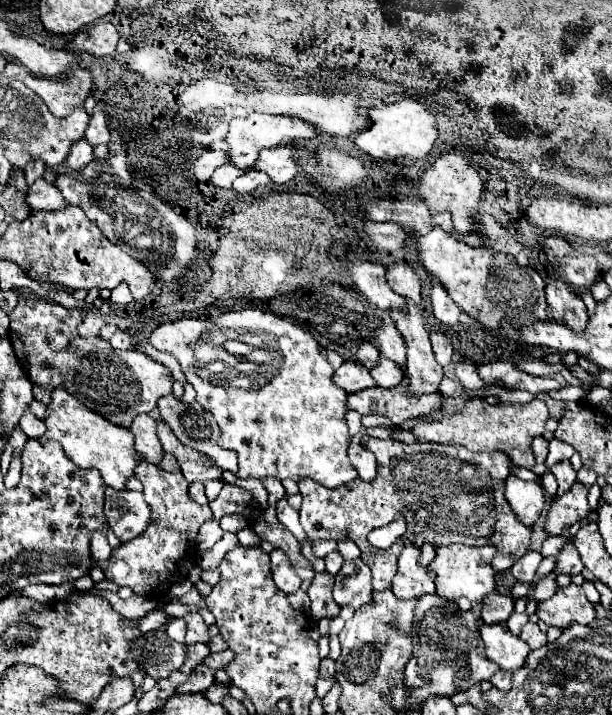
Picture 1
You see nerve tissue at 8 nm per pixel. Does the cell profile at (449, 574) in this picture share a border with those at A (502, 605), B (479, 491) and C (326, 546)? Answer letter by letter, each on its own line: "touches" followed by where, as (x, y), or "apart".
A: touches (489, 594)
B: touches (477, 545)
C: apart

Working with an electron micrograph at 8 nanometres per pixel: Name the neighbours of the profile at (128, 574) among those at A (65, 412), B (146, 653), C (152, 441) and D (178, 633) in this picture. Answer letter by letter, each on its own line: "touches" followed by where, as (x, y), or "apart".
A: touches (137, 466)
B: apart
C: touches (154, 462)
D: apart

